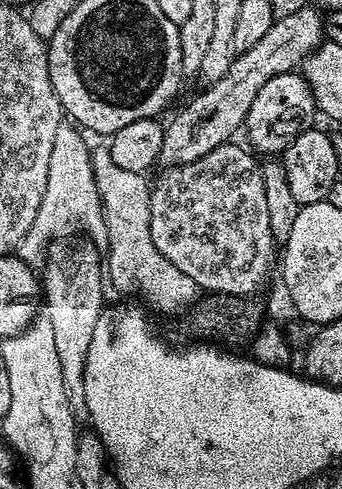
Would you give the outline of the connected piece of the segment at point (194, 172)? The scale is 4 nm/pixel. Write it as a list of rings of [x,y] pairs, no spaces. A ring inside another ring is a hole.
[[[235,143],[222,144],[217,146],[217,150],[209,150],[209,154],[205,154],[205,158],[197,158],[197,162],[176,164],[164,171],[167,173],[164,174],[163,181],[159,185],[156,183],[151,189],[151,237],[157,250],[161,250],[161,254],[165,254],[165,258],[169,258],[169,262],[173,262],[173,266],[177,266],[177,270],[181,270],[181,274],[193,278],[193,282],[197,282],[197,286],[204,293],[228,292],[231,298],[251,298],[256,295],[254,292],[259,292],[266,286],[267,279],[271,276],[271,267],[274,264],[276,267],[277,248],[275,252],[275,247],[277,247],[277,241],[269,226],[269,209],[268,203],[265,202],[265,182],[260,161],[255,161],[256,157],[242,143],[240,143],[241,145]]]

